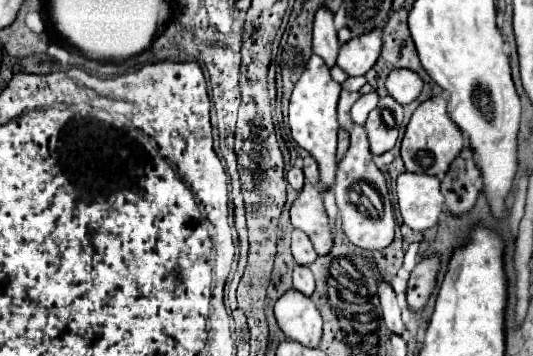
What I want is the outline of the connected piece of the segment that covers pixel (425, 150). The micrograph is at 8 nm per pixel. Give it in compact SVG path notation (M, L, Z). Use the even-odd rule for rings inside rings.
M434 96L422 102L414 110L406 126L406 134L402 140L402 160L406 164L406 172L430 174L430 176L446 174L454 158L462 152L462 146L464 146L464 134L460 134L460 130L456 130L456 124L448 118L446 100L442 96Z

